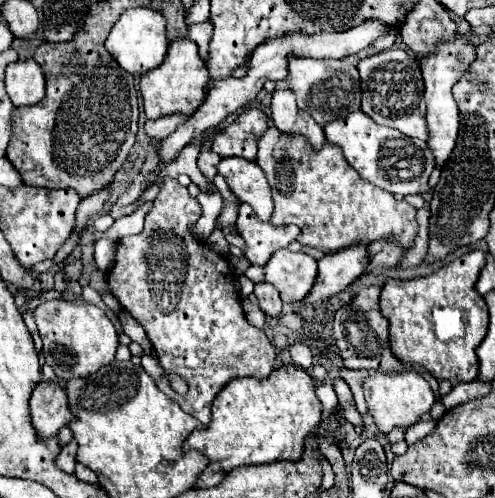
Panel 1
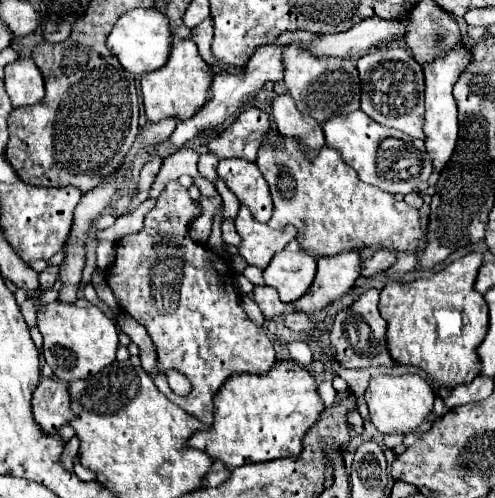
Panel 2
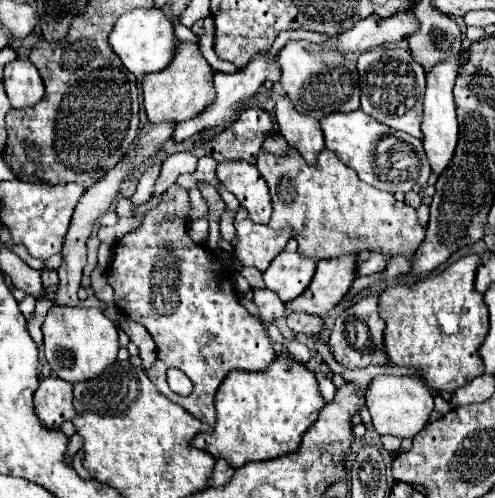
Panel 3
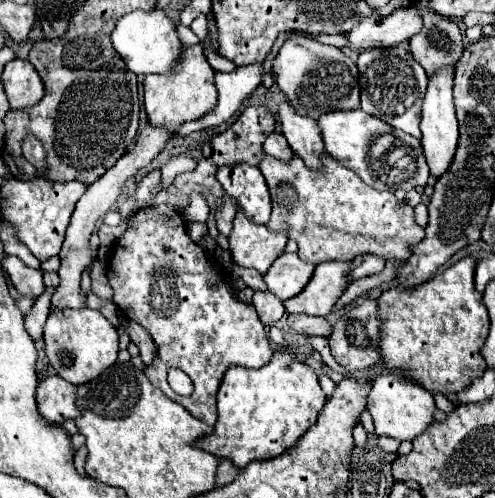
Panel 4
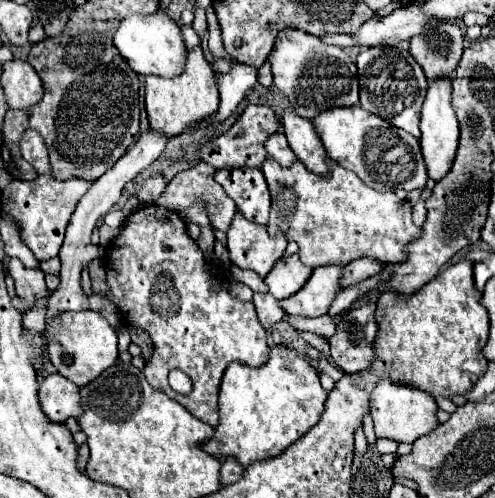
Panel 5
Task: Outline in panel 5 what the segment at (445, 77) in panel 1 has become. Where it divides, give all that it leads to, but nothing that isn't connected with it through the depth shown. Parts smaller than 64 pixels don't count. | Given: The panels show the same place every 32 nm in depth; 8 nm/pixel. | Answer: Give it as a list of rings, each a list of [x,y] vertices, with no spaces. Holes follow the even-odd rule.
[[[440,78],[434,80],[428,86],[428,94],[422,106],[422,118],[420,118],[420,148],[422,148],[422,156],[428,168],[428,178],[432,178],[434,182],[442,180],[448,174],[448,168],[452,168],[454,156],[456,156],[456,148],[458,148],[458,136],[460,136],[460,128],[458,128],[458,120],[454,114],[454,108],[450,104],[450,78]]]

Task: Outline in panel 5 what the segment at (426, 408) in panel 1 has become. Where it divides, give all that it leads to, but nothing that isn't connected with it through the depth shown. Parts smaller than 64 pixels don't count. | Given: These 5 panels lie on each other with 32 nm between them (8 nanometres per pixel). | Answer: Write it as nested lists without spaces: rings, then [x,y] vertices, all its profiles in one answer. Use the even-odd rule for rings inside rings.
[[[388,378],[380,380],[370,396],[370,414],[374,420],[376,438],[390,438],[396,442],[412,444],[420,436],[426,436],[428,432],[432,432],[436,424],[440,424],[436,418],[436,410],[438,406],[430,394],[410,386],[400,386]]]

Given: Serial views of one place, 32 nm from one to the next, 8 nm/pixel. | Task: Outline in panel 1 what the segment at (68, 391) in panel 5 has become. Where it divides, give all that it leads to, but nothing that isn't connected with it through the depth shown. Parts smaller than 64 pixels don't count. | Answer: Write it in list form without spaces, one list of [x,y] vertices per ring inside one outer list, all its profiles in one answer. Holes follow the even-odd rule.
[[[42,380],[32,392],[30,414],[32,414],[32,424],[38,430],[38,436],[54,438],[58,430],[72,420],[64,384],[60,386],[58,382]]]

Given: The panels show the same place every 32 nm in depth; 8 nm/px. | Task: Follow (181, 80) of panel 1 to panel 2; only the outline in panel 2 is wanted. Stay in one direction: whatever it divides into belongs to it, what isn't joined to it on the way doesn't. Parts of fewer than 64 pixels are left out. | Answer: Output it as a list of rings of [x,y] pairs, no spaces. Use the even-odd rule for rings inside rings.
[[[176,40],[168,64],[156,72],[148,72],[142,76],[142,96],[144,110],[150,122],[160,122],[164,118],[192,118],[212,98],[212,70],[198,54],[196,42]]]

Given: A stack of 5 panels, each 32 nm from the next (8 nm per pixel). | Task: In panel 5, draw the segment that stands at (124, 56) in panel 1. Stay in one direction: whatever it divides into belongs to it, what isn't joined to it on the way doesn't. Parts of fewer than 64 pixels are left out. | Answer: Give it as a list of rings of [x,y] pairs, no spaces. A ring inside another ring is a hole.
[[[158,10],[150,16],[132,14],[126,20],[122,20],[120,28],[116,30],[114,44],[120,50],[120,54],[126,58],[126,62],[134,68],[134,72],[142,76],[154,74],[162,78],[172,78],[178,76],[186,64],[188,48],[184,44],[182,30],[164,10]]]

